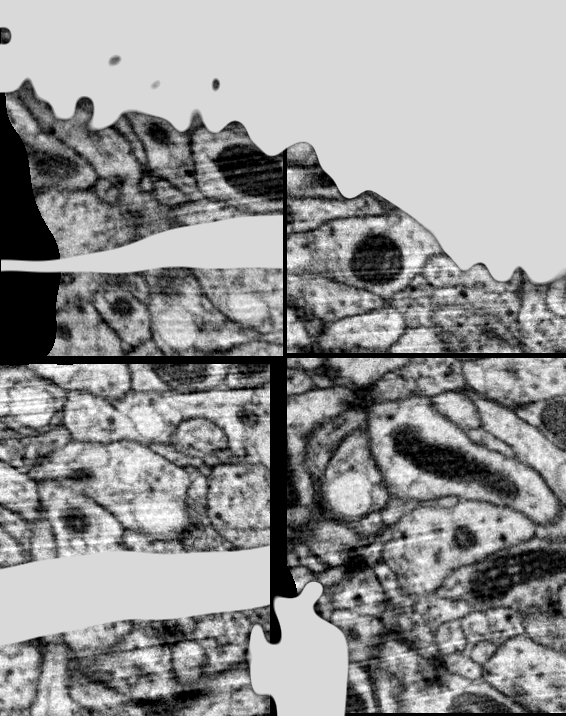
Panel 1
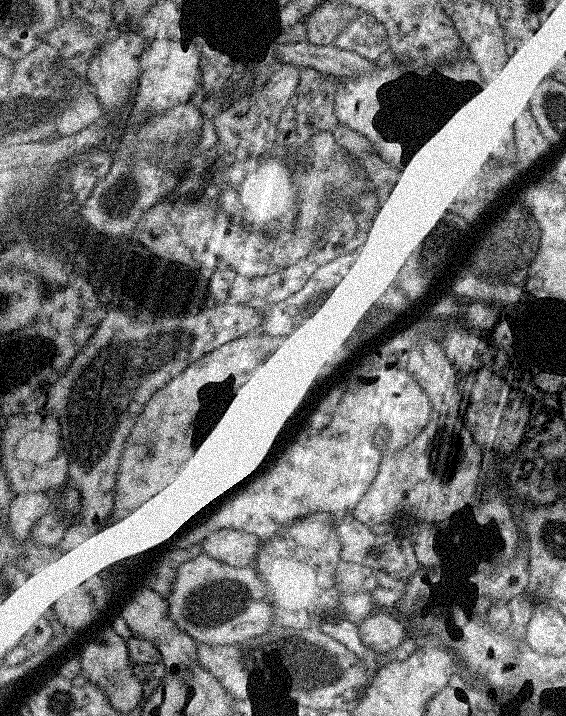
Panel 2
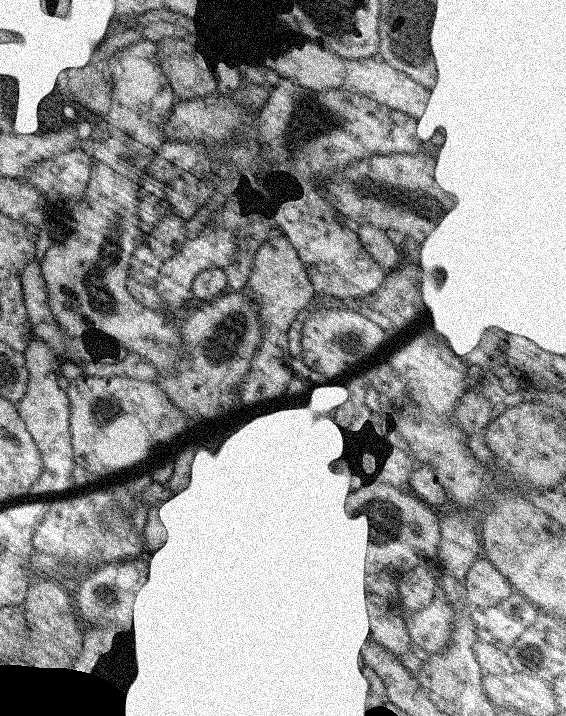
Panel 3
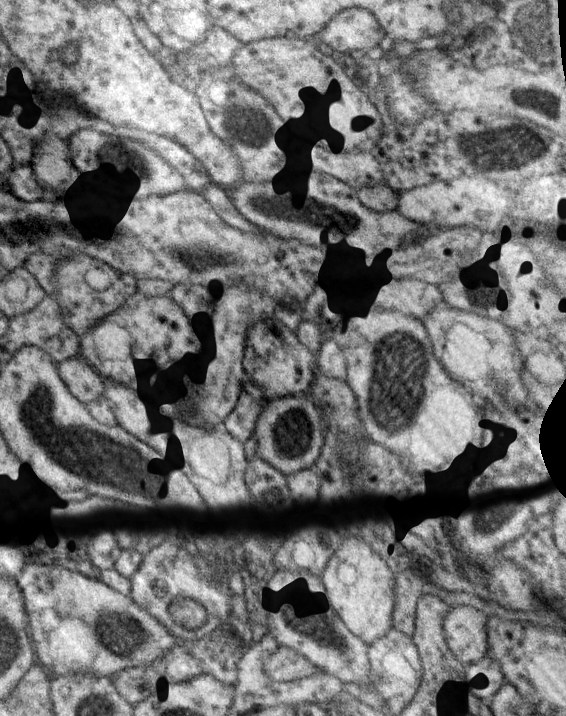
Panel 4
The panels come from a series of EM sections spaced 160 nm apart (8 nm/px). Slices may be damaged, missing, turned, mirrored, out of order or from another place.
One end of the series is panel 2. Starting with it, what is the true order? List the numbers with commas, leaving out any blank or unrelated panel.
2, 3, 4, 1

